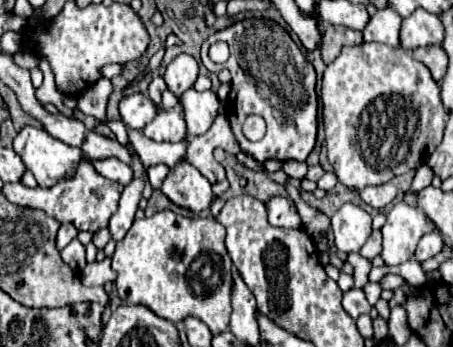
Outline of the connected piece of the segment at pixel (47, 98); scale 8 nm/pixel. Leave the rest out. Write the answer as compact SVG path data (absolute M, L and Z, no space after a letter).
M42 60L42 72L44 72L44 84L36 90L36 100L44 106L44 104L54 104L59 112L68 118L74 119L74 110L67 108L62 104L62 92L56 88L54 84L54 74L50 70L50 64L46 60Z

